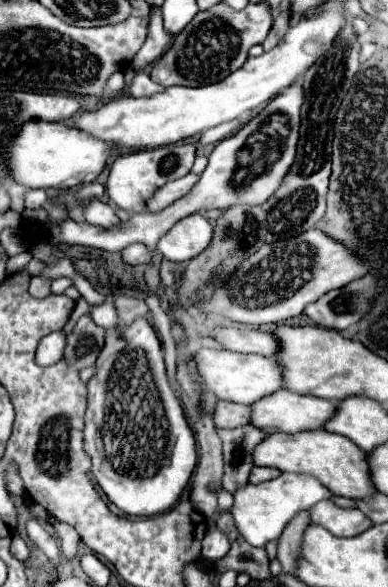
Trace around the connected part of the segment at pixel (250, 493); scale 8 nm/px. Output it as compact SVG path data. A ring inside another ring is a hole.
M281 473L277 479L259 485L247 485L235 493L235 503L231 515L239 533L245 537L247 543L255 547L265 547L269 541L277 541L287 527L287 523L299 513L315 503L331 499L331 491L321 485L315 477L309 475L295 475L295 473Z

